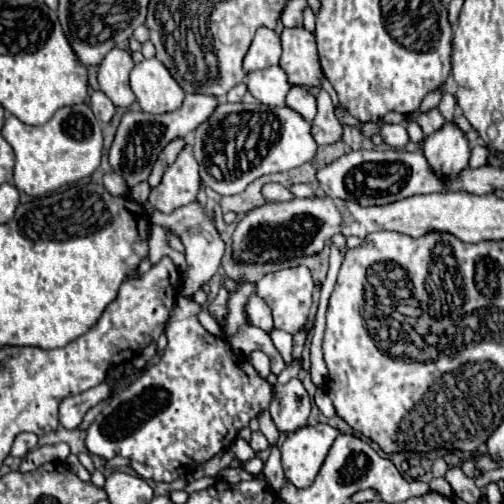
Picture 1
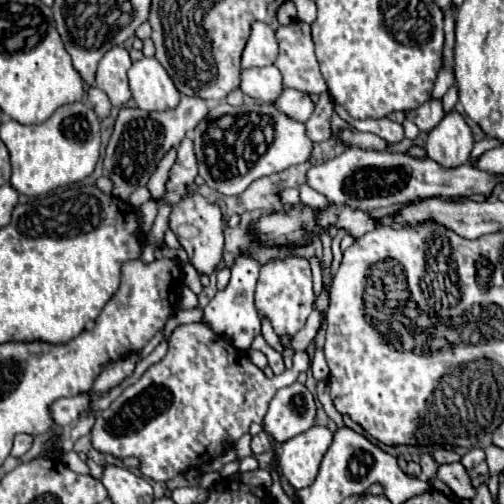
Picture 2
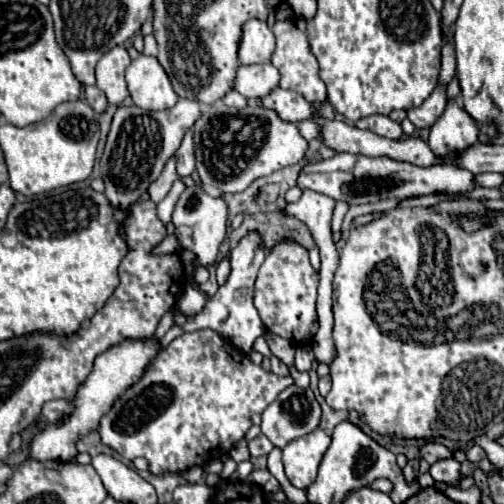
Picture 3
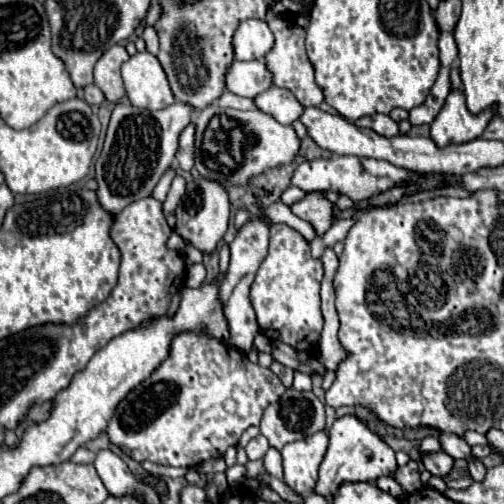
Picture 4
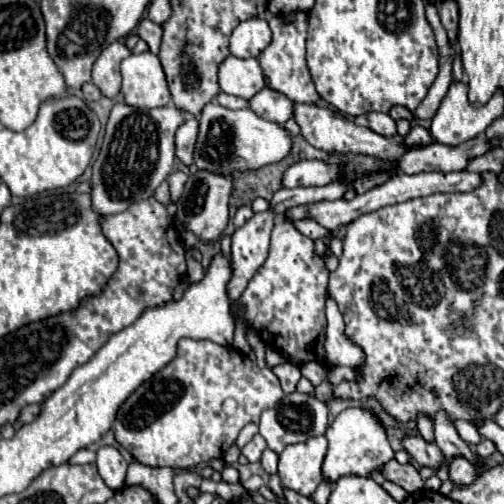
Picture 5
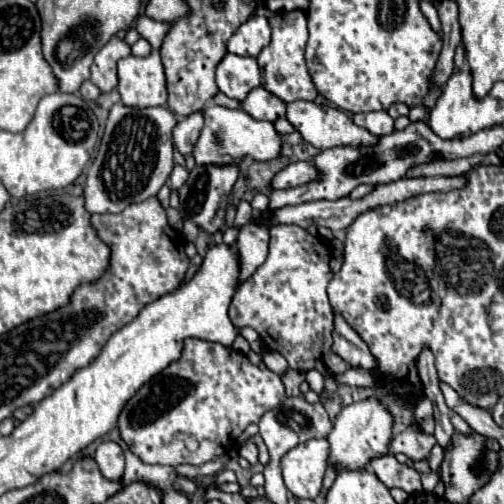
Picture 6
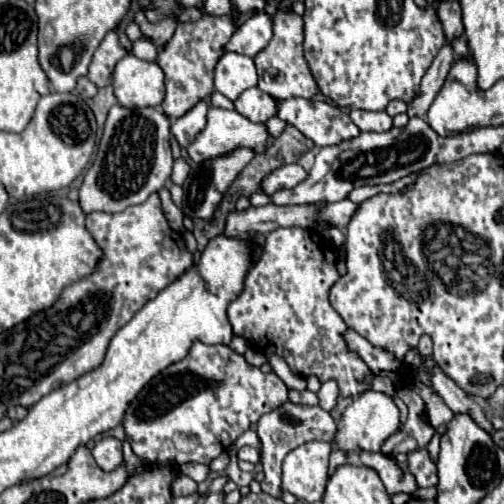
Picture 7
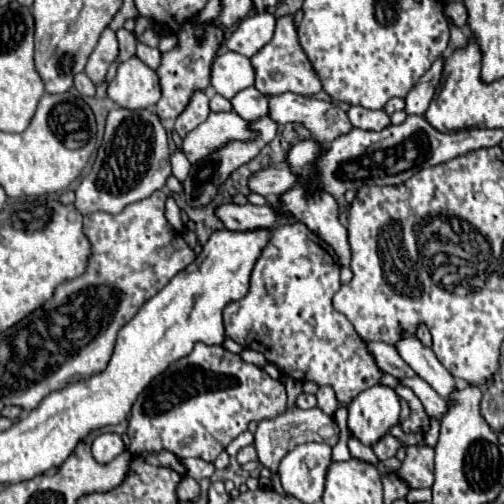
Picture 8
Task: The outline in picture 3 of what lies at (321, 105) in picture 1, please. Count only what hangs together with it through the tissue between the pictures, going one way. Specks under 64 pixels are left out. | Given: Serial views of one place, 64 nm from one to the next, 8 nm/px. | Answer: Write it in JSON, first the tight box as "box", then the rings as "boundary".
{"box":[298,110,320,140],"boundary":[[[316,110],[312,118],[308,120],[302,120],[298,126],[300,126],[300,134],[306,138],[306,140],[314,140],[314,138],[320,138],[320,126],[316,124],[316,116],[320,116],[320,112]]]}

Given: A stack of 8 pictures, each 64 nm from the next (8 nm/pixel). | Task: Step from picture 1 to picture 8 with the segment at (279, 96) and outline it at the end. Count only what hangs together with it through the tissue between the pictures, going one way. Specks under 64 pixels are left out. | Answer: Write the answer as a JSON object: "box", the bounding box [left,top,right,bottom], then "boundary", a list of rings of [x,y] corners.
{"box":[212,50,254,98],"boundary":[[[222,50],[212,64],[212,88],[224,98],[232,98],[248,86],[254,86],[254,68],[250,58],[238,52]]]}

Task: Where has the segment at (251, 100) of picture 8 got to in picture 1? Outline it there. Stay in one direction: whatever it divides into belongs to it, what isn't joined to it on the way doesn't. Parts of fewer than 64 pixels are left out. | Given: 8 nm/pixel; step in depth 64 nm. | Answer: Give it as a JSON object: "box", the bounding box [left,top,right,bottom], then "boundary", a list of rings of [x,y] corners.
{"box":[286,86,316,122],"boundary":[[[292,86],[292,90],[286,96],[286,106],[296,110],[308,122],[316,118],[316,98],[306,88]]]}

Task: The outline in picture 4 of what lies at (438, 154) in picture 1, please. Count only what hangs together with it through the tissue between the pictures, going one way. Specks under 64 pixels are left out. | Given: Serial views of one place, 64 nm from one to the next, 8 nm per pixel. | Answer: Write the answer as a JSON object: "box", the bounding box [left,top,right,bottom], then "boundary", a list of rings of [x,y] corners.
{"box":[430,92,494,148],"boundary":[[[450,92],[444,108],[432,122],[430,138],[434,140],[434,144],[438,148],[444,148],[448,144],[464,144],[464,142],[476,140],[484,132],[492,114],[494,114],[494,108],[490,108],[478,116],[468,112],[464,94]]]}

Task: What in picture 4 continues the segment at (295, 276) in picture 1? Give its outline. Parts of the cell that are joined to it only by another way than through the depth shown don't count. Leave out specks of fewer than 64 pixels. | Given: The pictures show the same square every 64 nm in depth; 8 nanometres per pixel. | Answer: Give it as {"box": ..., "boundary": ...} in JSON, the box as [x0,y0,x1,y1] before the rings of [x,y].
{"box":[250,224,324,354],"boundary":[[[274,224],[270,228],[268,256],[264,258],[250,290],[250,302],[256,310],[262,334],[266,334],[272,340],[280,338],[298,352],[304,350],[312,354],[312,346],[316,346],[324,322],[320,314],[322,274],[322,262],[312,260],[310,246],[302,238],[302,234],[298,234],[286,224]]]}

